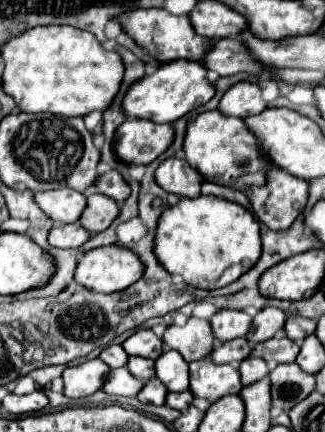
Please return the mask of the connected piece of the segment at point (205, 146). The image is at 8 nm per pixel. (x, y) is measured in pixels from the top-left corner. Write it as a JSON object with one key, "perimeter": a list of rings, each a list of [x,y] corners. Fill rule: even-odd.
{"perimeter":[[[211,110],[211,112],[201,112],[193,122],[187,124],[185,130],[185,140],[183,140],[183,152],[185,152],[185,160],[189,162],[189,166],[193,170],[199,170],[199,174],[205,180],[213,180],[217,184],[227,184],[233,186],[237,190],[247,190],[249,186],[261,186],[265,184],[265,172],[267,172],[267,162],[263,162],[259,158],[259,144],[257,138],[247,130],[247,126],[243,124],[243,120],[233,118],[233,116],[223,116],[219,110]]]}

